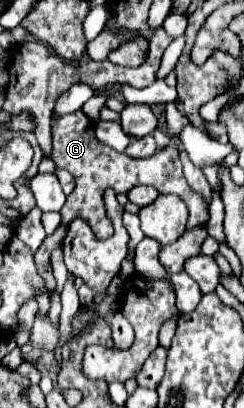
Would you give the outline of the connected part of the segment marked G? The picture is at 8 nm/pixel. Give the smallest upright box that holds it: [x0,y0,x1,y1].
[51,111,209,237]

